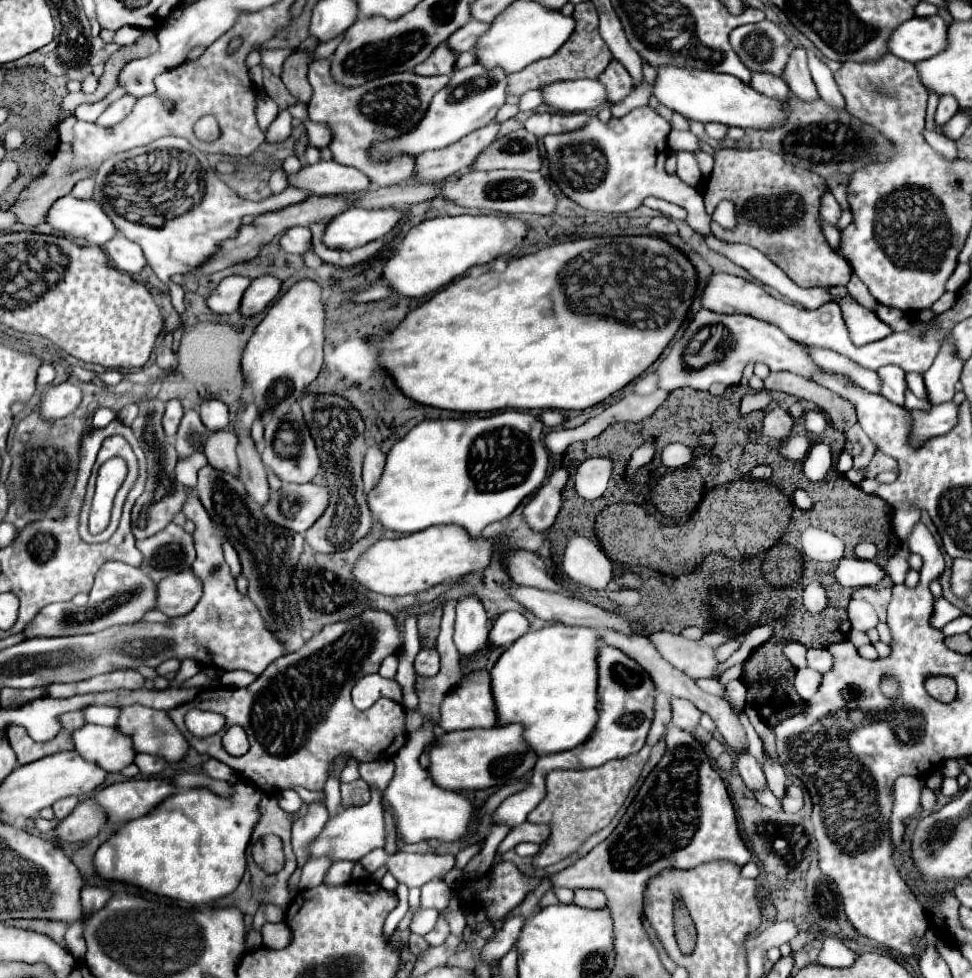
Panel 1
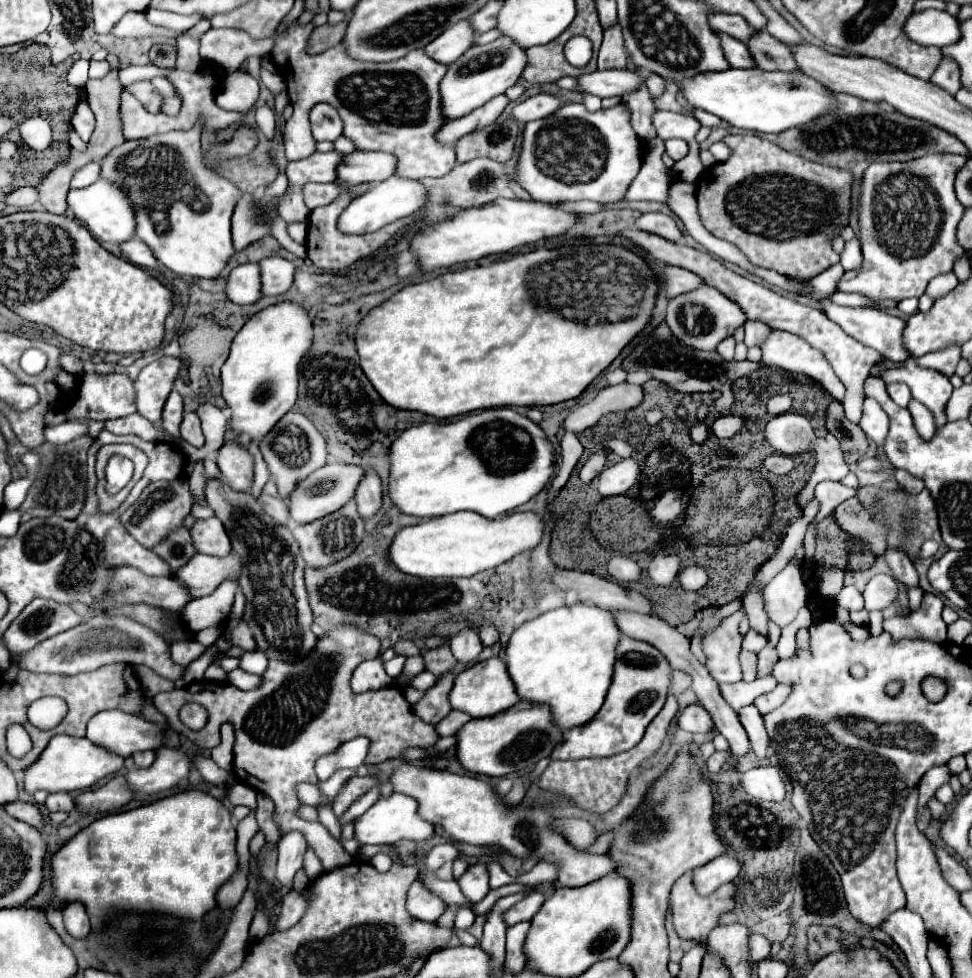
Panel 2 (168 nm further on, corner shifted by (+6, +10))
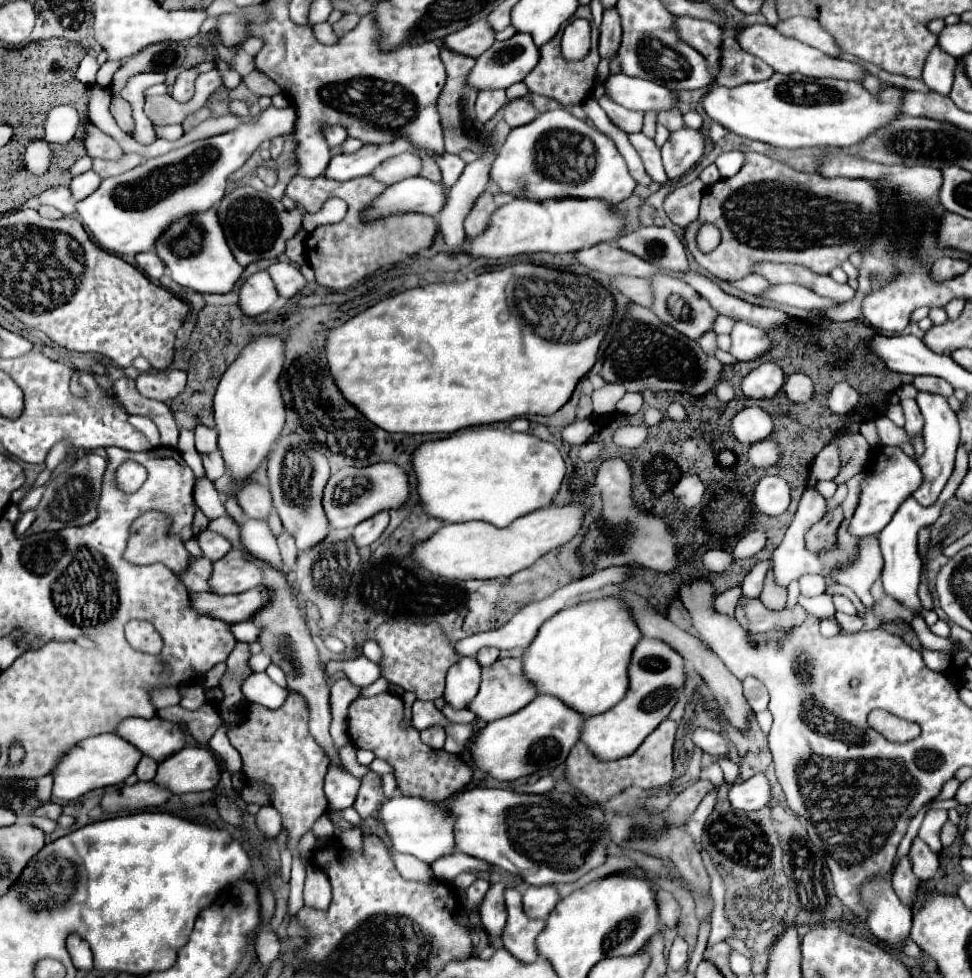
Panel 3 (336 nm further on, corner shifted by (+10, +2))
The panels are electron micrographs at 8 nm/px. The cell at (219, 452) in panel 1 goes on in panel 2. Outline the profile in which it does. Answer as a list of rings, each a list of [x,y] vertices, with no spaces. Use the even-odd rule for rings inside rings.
[[[235,441],[223,443],[219,449],[217,465],[221,469],[223,481],[231,483],[233,491],[249,491],[253,483],[253,457]]]

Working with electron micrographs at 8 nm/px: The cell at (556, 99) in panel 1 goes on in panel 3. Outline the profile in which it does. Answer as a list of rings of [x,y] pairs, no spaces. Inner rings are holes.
[[[623,73],[609,75],[603,83],[607,97],[611,101],[631,109],[631,111],[663,111],[677,107],[677,99],[671,95],[669,89],[651,83],[647,79],[627,77]]]

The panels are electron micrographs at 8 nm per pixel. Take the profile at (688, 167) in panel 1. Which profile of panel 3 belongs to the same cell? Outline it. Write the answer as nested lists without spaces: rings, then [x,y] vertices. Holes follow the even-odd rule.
[[[689,127],[671,133],[669,141],[661,147],[667,177],[677,179],[685,175],[701,159],[703,143],[705,143],[705,135]]]

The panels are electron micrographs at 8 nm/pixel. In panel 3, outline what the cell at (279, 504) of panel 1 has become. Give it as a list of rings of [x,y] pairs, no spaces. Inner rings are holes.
[[[375,463],[369,467],[345,467],[329,477],[323,489],[323,509],[329,519],[329,527],[355,527],[363,519],[379,511],[389,511],[405,505],[409,495],[409,481],[401,467],[393,463]]]

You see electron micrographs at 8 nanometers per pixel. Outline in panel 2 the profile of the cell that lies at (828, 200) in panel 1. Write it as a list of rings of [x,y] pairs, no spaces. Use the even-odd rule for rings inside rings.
[[[849,241],[845,243],[845,251],[841,253],[841,265],[845,269],[857,269],[863,261],[863,255],[861,255],[861,247],[859,247],[859,241]]]

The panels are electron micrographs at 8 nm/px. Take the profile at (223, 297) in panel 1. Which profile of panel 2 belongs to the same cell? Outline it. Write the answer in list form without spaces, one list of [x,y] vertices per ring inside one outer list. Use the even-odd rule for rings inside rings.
[[[257,263],[235,267],[227,279],[225,293],[237,305],[253,305],[255,301],[259,301],[263,297],[261,267]]]

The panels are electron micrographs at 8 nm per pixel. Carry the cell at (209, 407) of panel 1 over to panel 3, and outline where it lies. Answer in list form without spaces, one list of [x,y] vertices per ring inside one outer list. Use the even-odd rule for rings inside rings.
[[[205,425],[195,427],[195,447],[199,453],[211,453],[217,449],[217,431]]]

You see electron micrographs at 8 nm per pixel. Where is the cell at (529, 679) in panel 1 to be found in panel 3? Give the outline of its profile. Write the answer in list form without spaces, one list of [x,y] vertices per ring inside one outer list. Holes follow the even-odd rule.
[[[595,599],[577,603],[573,607],[561,609],[553,617],[549,617],[537,631],[531,645],[525,649],[523,655],[523,675],[529,683],[535,685],[537,693],[541,695],[555,695],[567,707],[577,711],[583,717],[599,715],[623,699],[629,679],[627,679],[627,665],[631,659],[631,651],[641,639],[639,629],[635,627],[633,619],[625,611],[619,599]]]

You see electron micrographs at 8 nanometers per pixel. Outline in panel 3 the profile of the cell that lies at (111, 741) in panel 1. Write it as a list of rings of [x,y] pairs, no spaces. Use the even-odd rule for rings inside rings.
[[[161,717],[153,719],[123,719],[119,727],[113,731],[121,739],[127,739],[133,747],[157,763],[167,759],[169,755],[181,751],[185,747],[185,735],[179,725],[169,723]]]

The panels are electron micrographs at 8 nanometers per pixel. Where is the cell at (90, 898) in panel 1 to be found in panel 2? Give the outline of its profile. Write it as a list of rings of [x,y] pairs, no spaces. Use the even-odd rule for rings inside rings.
[[[81,903],[65,905],[63,907],[63,921],[65,921],[65,929],[75,939],[85,939],[89,935],[89,931],[91,931],[87,911],[85,911],[85,907]]]

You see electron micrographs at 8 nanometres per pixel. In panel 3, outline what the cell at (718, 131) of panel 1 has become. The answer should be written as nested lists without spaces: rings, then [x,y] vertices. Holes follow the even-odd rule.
[[[603,95],[599,99],[599,105],[605,109],[607,117],[619,127],[623,129],[625,133],[637,133],[643,129],[643,113],[641,111],[631,111],[631,109],[625,109],[617,103],[613,103],[607,95]]]

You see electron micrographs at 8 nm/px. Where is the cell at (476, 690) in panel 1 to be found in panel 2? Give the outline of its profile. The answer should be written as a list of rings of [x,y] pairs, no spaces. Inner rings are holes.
[[[491,657],[487,661],[479,661],[469,669],[463,669],[455,677],[455,685],[449,693],[449,701],[453,709],[465,711],[471,717],[491,717],[499,711],[509,709],[511,705],[519,703],[519,695],[515,693],[515,685],[507,673],[507,663],[501,657]]]

